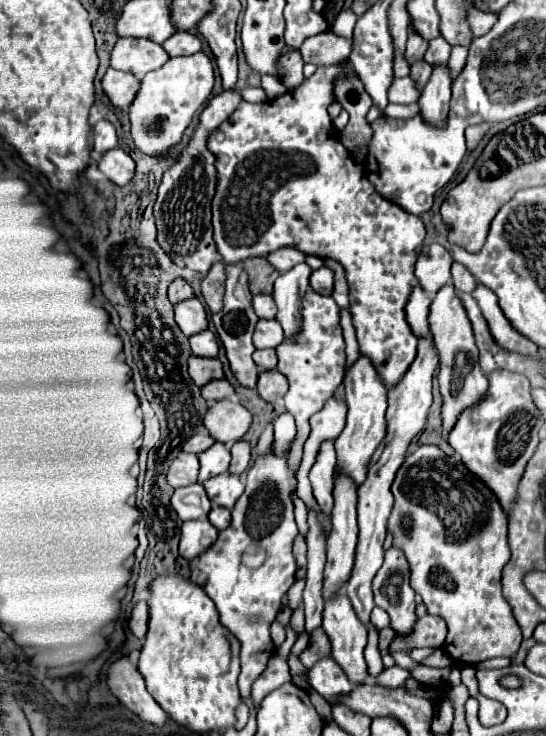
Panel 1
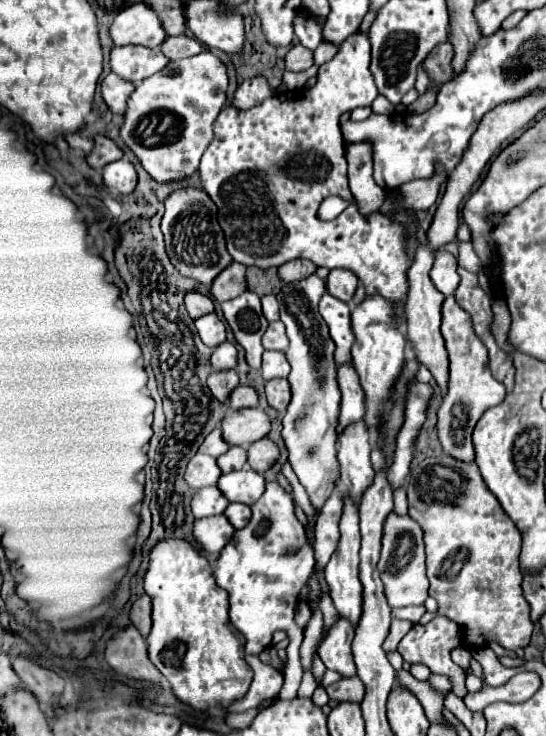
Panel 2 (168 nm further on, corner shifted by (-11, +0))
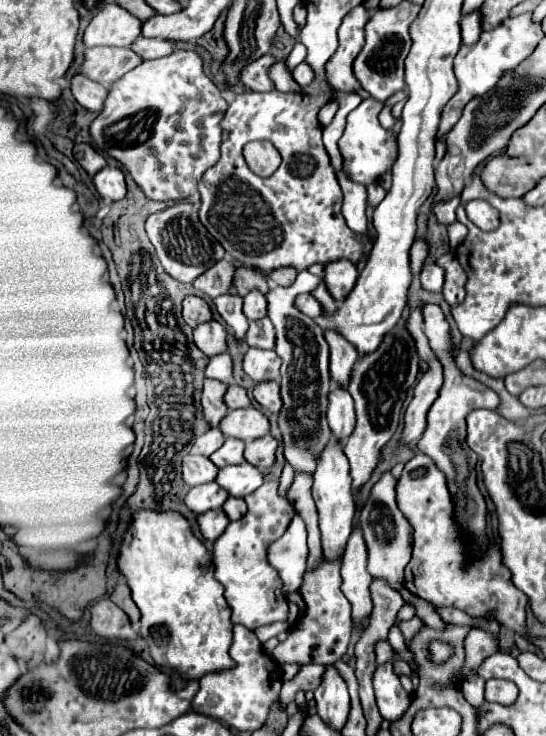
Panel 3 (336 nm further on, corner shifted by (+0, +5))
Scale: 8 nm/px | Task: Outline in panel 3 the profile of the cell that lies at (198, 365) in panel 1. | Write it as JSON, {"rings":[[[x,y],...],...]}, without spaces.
{"rings":[[[210,378],[204,380],[202,408],[204,408],[204,416],[210,422],[210,426],[218,426],[218,422],[228,412],[228,406],[224,404],[226,390],[228,390],[228,386],[224,382],[216,382],[216,380],[210,380]]]}

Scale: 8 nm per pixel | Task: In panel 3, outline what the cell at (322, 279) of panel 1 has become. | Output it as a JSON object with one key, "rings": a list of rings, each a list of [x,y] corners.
{"rings":[[[336,260],[324,268],[324,284],[336,302],[342,302],[348,296],[348,292],[354,288],[356,278],[358,270],[350,260]]]}

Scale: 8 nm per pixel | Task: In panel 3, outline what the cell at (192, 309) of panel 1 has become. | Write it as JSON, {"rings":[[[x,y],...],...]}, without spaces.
{"rings":[[[216,320],[202,322],[194,328],[194,344],[206,354],[214,356],[220,352],[226,352],[226,330]]]}

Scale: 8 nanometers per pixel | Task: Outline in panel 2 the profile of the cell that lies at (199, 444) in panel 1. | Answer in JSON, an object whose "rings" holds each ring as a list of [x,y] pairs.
{"rings":[[[213,429],[213,431],[205,437],[205,441],[203,441],[203,445],[199,447],[199,451],[201,451],[201,453],[207,453],[207,455],[211,455],[211,457],[219,457],[219,455],[227,453],[229,447],[231,447],[231,445],[221,437],[221,429]]]}

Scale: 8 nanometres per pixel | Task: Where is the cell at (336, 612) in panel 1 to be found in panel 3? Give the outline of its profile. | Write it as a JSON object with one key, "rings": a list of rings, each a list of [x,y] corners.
{"rings":[[[330,440],[330,444],[324,448],[318,468],[314,472],[314,486],[312,496],[318,506],[320,516],[320,532],[322,532],[322,554],[324,558],[340,558],[344,554],[344,546],[348,542],[348,536],[352,532],[352,520],[356,514],[352,490],[350,490],[350,474],[348,474],[348,458],[342,452],[342,446],[336,440]]]}

